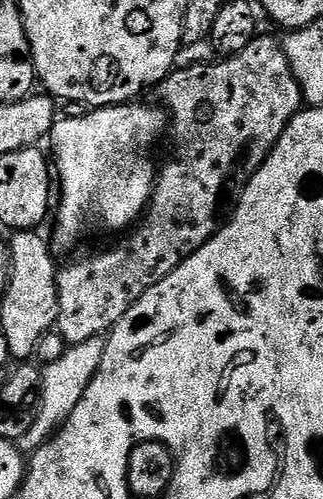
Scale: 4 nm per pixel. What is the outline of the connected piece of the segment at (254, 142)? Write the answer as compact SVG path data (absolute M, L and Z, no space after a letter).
M260 34L241 53L220 58L213 63L172 70L158 84L157 92L169 116L169 136L175 142L175 156L157 171L155 190L141 222L107 252L79 255L59 267L57 277L57 333L68 345L106 336L138 299L145 297L177 265L181 265L197 249L204 247L227 222L239 202L245 185L277 145L281 133L304 106L297 77L285 57L282 42Z

